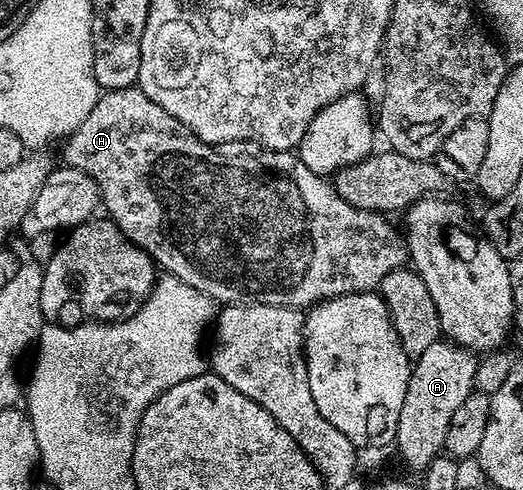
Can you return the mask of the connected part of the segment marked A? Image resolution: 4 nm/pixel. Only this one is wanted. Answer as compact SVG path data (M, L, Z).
M440 340L429 344L425 352L421 352L414 359L411 366L411 379L405 384L403 403L397 421L401 423L401 445L397 452L405 452L402 458L409 460L409 468L415 463L413 446L425 446L437 458L446 444L446 433L449 432L451 421L457 408L461 408L472 397L471 390L476 389L475 367L476 355L471 355L470 349L451 342Z

